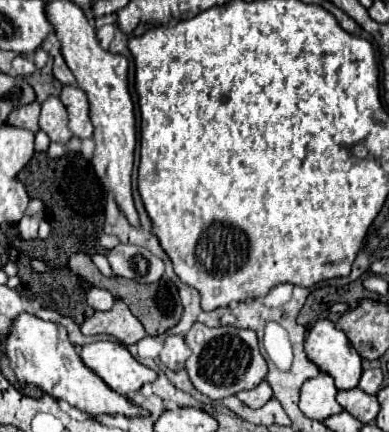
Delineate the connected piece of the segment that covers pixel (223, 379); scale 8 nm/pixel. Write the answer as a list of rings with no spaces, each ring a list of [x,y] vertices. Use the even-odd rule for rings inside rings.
[[[195,323],[185,335],[185,343],[191,349],[191,355],[185,361],[185,371],[195,389],[207,395],[209,399],[217,401],[237,393],[237,399],[241,399],[247,407],[257,409],[273,397],[269,383],[263,381],[267,375],[267,363],[259,351],[257,333],[253,329],[237,329],[237,327],[211,329],[203,323]]]

